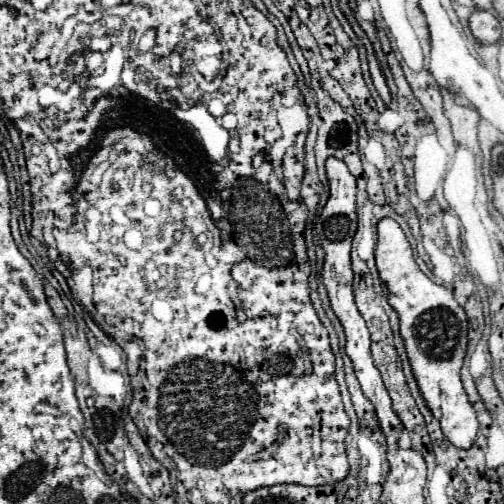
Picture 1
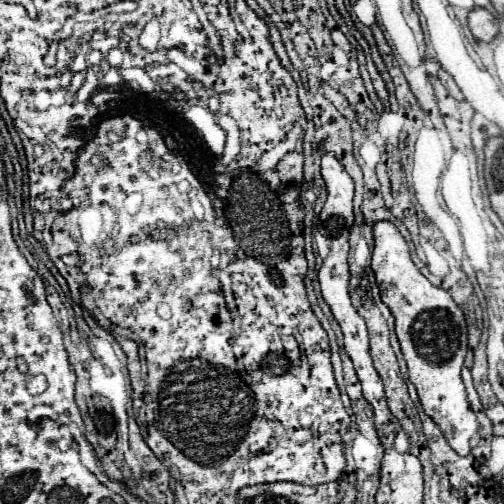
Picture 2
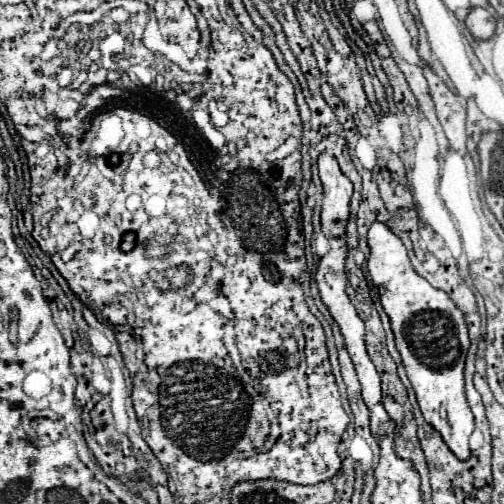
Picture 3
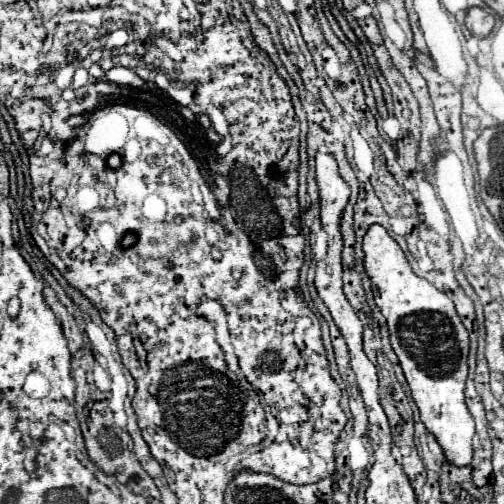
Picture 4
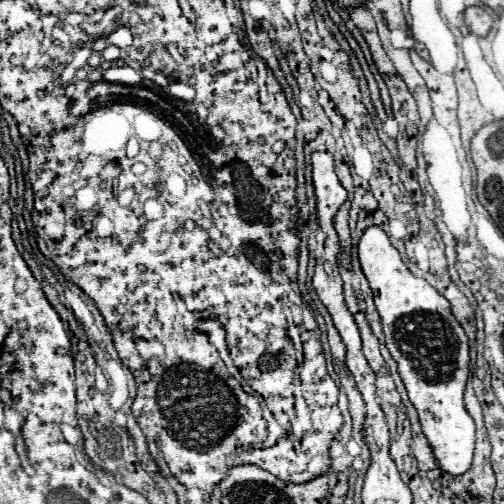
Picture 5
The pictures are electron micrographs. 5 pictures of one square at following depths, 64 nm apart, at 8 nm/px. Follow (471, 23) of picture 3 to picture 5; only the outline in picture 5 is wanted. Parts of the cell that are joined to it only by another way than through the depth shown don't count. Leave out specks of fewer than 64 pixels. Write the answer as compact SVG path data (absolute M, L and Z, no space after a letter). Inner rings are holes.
M480 6L466 8L464 16L466 16L466 26L468 26L468 30L470 30L472 34L476 34L476 36L486 36L488 30L492 28L492 22L494 22L492 14L490 14L488 10L480 8Z

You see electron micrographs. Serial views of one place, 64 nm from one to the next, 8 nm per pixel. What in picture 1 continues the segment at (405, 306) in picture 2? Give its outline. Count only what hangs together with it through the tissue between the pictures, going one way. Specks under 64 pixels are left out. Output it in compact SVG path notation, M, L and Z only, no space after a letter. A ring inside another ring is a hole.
M382 218L378 222L376 266L380 272L382 286L386 290L386 298L400 316L400 334L406 344L406 354L410 358L410 366L418 388L430 412L442 424L444 436L456 448L468 450L476 440L478 420L460 382L460 368L468 344L466 314L448 288L432 282L418 268L408 238L404 236L398 222L392 218Z

